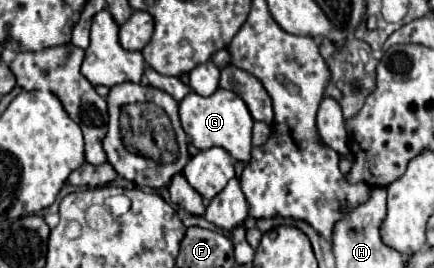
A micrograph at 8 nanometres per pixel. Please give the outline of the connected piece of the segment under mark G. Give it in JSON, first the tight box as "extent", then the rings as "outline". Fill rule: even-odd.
{"extent":[179,88,253,162],"outline":[[[217,88],[211,96],[199,96],[197,92],[189,92],[181,102],[179,102],[179,116],[183,122],[183,130],[191,138],[191,144],[197,150],[207,150],[213,146],[225,148],[231,158],[249,162],[251,160],[251,128],[253,128],[253,118],[249,114],[247,104],[231,90]]]}

